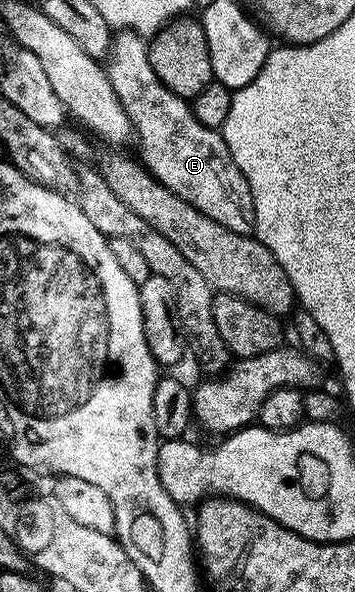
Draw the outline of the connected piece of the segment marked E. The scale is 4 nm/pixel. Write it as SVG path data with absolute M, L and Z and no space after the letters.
M120 31L112 40L112 50L106 60L106 70L110 85L114 85L114 93L118 93L118 101L122 101L122 109L126 111L126 117L130 117L135 142L140 142L140 153L138 153L138 157L144 166L148 168L148 172L150 172L162 185L166 185L174 193L178 193L178 197L182 197L182 201L194 205L194 209L198 209L202 213L206 213L206 217L218 221L218 225L226 225L226 229L234 229L234 233L252 235L256 230L254 201L250 197L250 185L246 181L242 169L238 169L238 165L234 165L234 157L230 157L230 149L226 145L223 134L221 134L217 128L202 125L202 121L198 121L198 117L194 117L191 102L182 97L178 97L174 93L170 93L170 89L166 89L166 85L162 85L162 81L158 81L158 73L154 73L154 65L150 65L148 43L145 42L141 36L133 35L131 31Z

